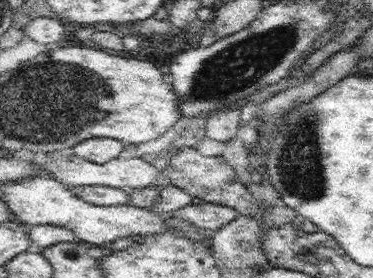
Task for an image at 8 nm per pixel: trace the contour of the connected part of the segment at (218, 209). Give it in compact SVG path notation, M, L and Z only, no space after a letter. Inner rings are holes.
M205 202L203 204L183 206L178 210L170 212L177 220L185 220L196 228L217 231L225 224L232 222L239 212L227 205L216 202Z

